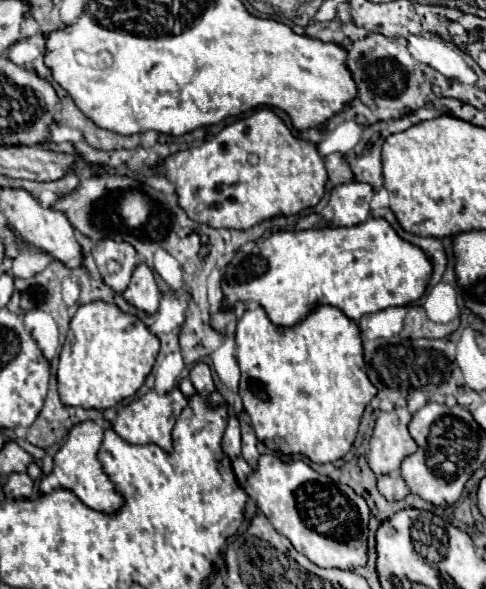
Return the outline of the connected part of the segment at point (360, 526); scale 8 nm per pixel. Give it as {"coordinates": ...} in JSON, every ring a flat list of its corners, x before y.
{"coordinates":[[261,454,257,466,251,470,247,480,243,482,243,490,249,498,255,500,265,518,273,524,273,528,287,536,289,542,305,554,311,562,323,568,343,568,343,570,359,570,367,562,367,532,369,532,369,508,361,496,357,496,349,486,333,482,329,476,315,472,303,460,283,462,275,454]]}

